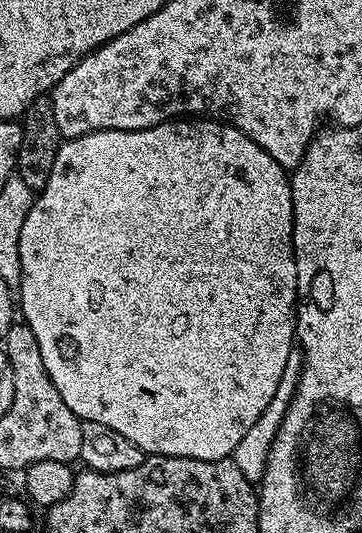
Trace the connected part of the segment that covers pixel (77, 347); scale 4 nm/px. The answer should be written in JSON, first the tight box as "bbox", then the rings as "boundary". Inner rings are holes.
{"bbox":[19,117,297,461],"boundary":[[[174,117],[167,123],[160,123],[142,131],[92,131],[74,139],[65,139],[59,153],[55,157],[55,165],[51,165],[51,177],[47,177],[47,185],[36,192],[31,211],[23,224],[19,236],[19,257],[23,265],[21,289],[19,292],[20,318],[35,333],[35,341],[39,341],[39,353],[43,353],[43,365],[47,365],[47,373],[51,381],[55,381],[55,389],[59,389],[59,397],[67,404],[67,409],[75,413],[82,421],[99,421],[99,425],[107,425],[115,429],[115,433],[123,433],[127,441],[135,441],[139,449],[146,455],[166,455],[167,457],[191,457],[199,461],[219,461],[232,456],[235,445],[243,441],[247,429],[259,421],[259,413],[271,405],[271,397],[275,397],[275,389],[279,389],[279,380],[283,377],[283,369],[287,369],[287,357],[295,350],[295,332],[297,330],[297,266],[293,260],[293,198],[291,197],[291,175],[286,168],[271,157],[251,137],[247,137],[239,129],[230,127],[224,121],[214,121],[208,117]]]}

